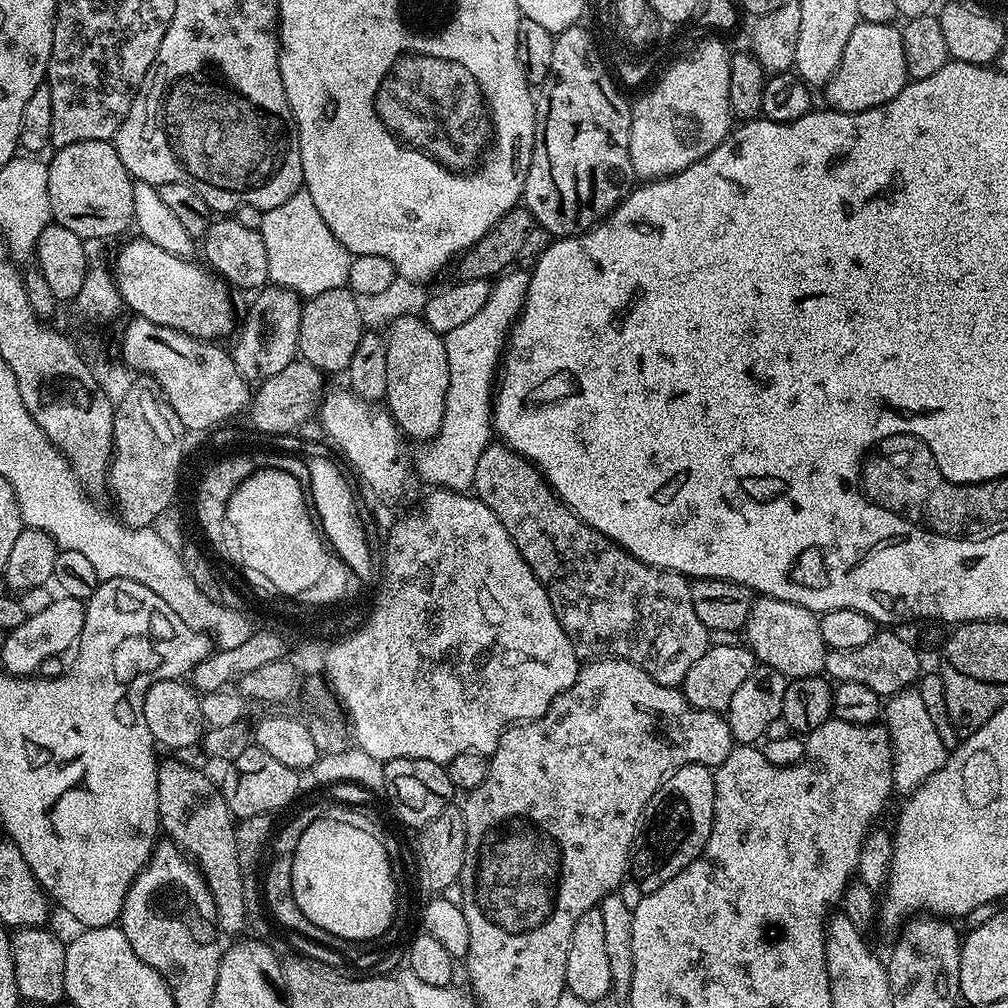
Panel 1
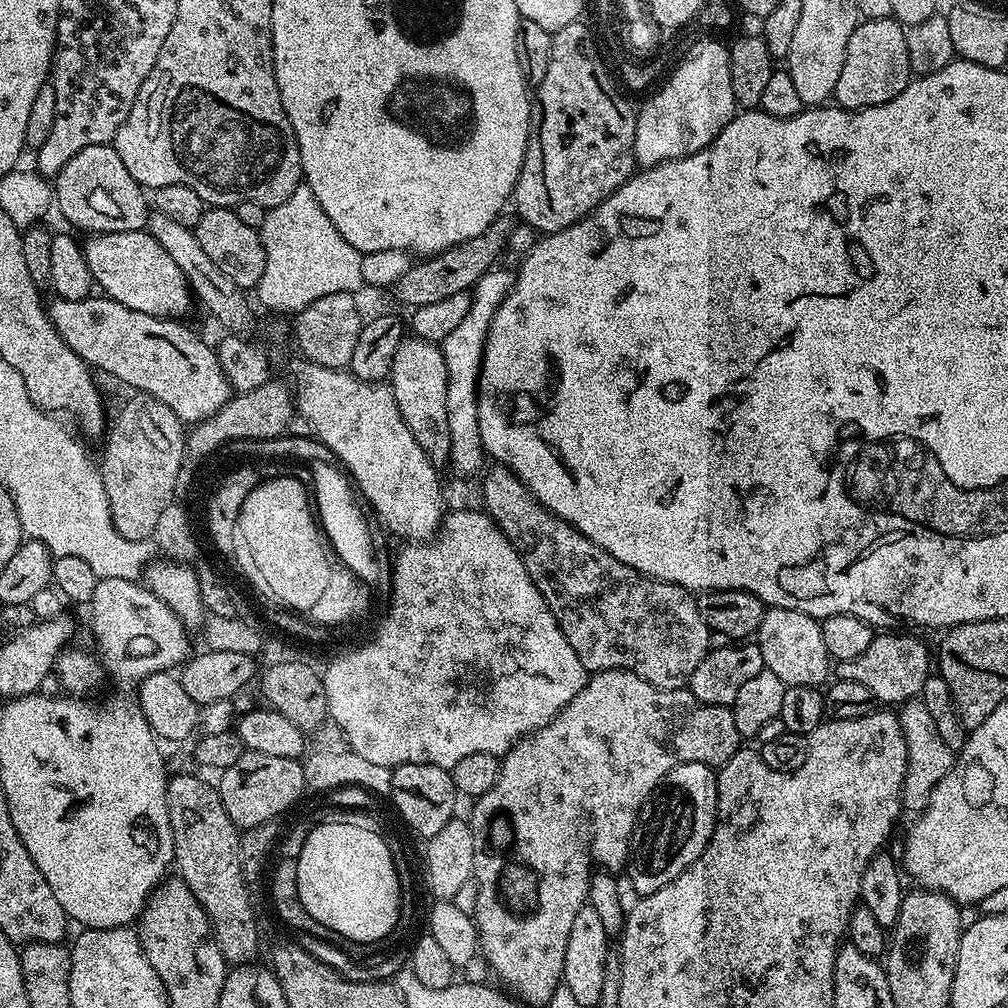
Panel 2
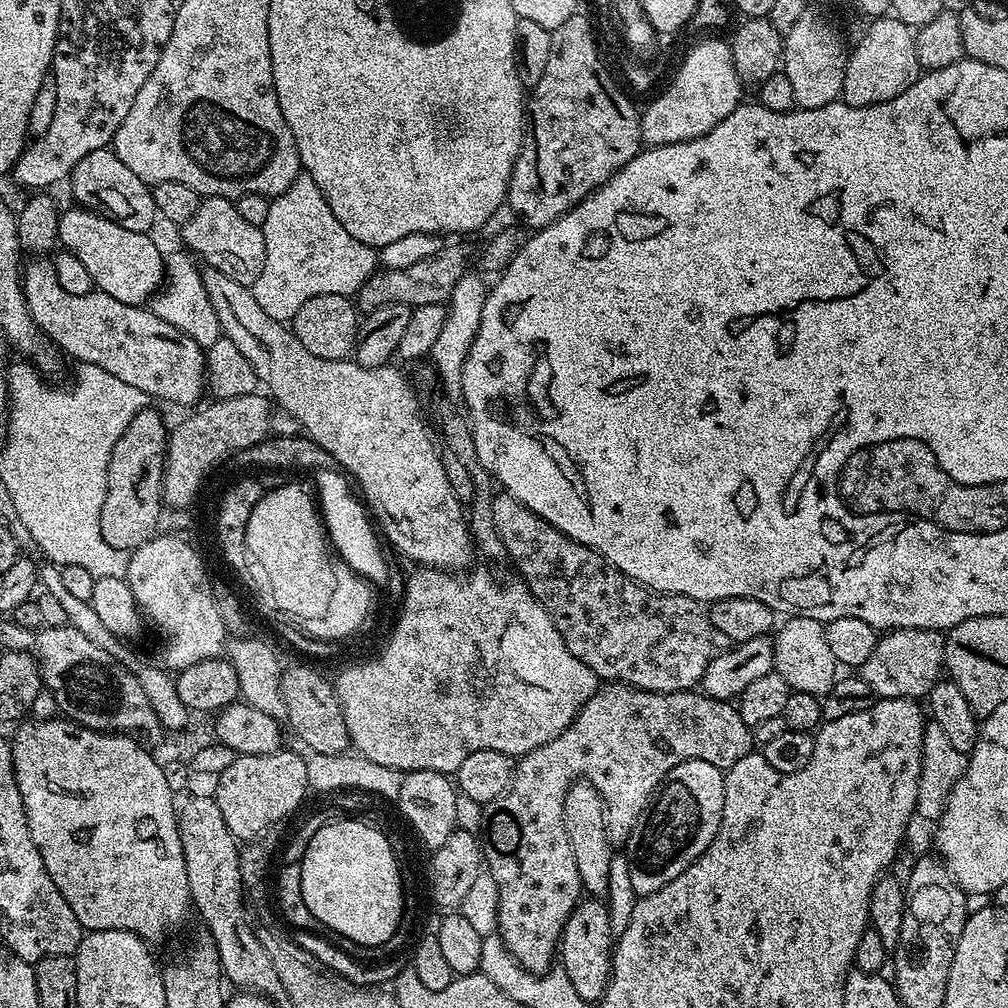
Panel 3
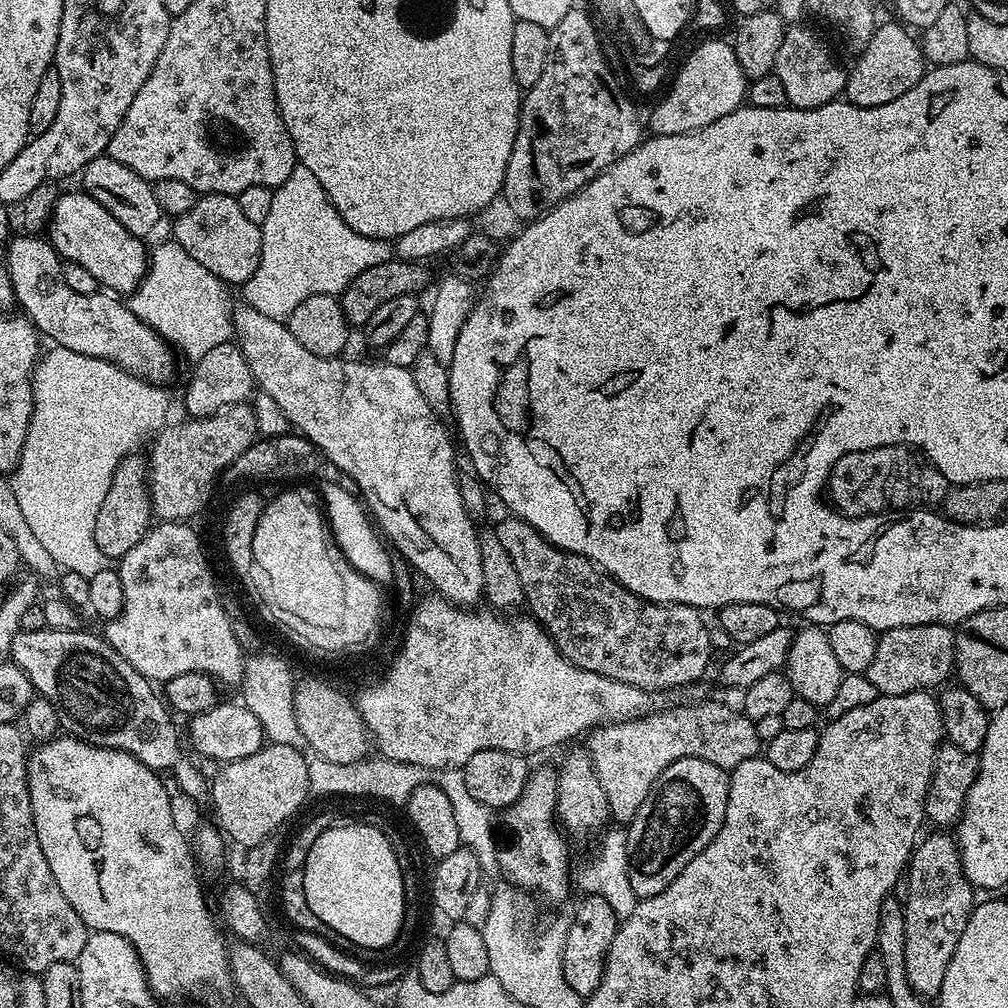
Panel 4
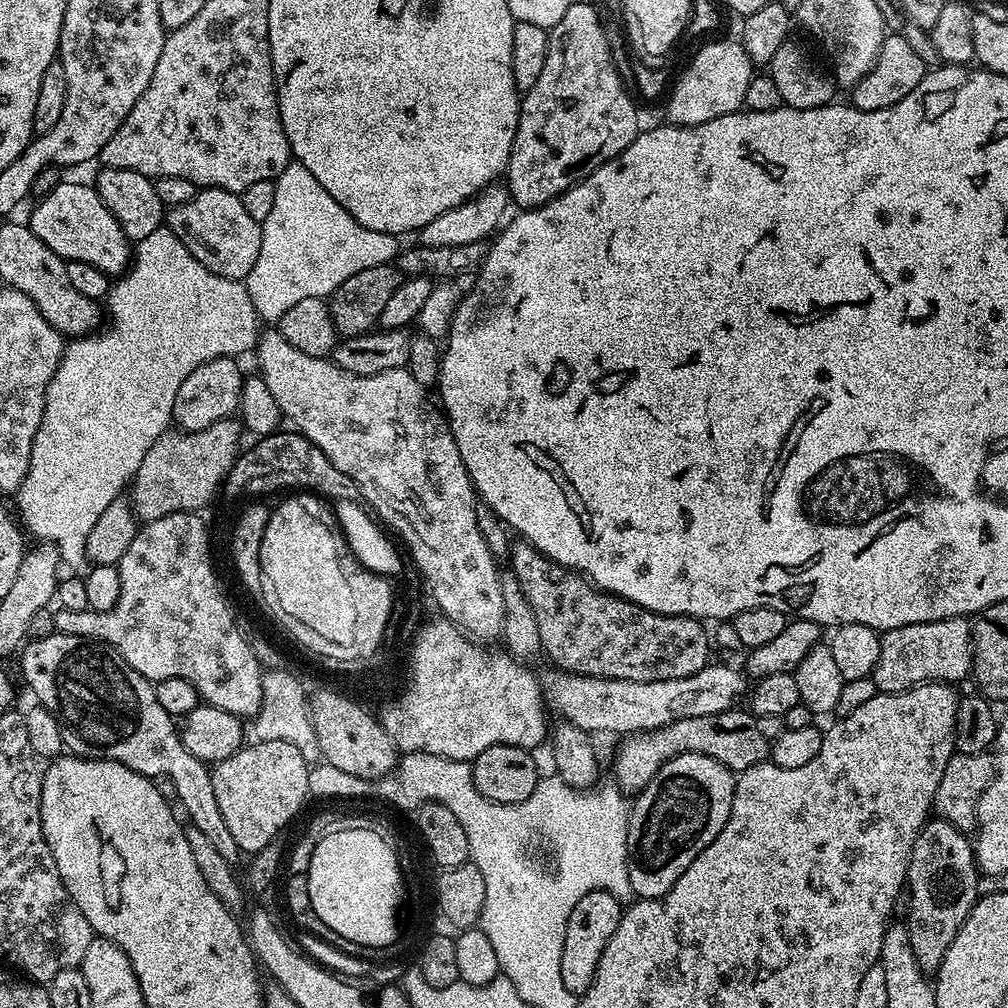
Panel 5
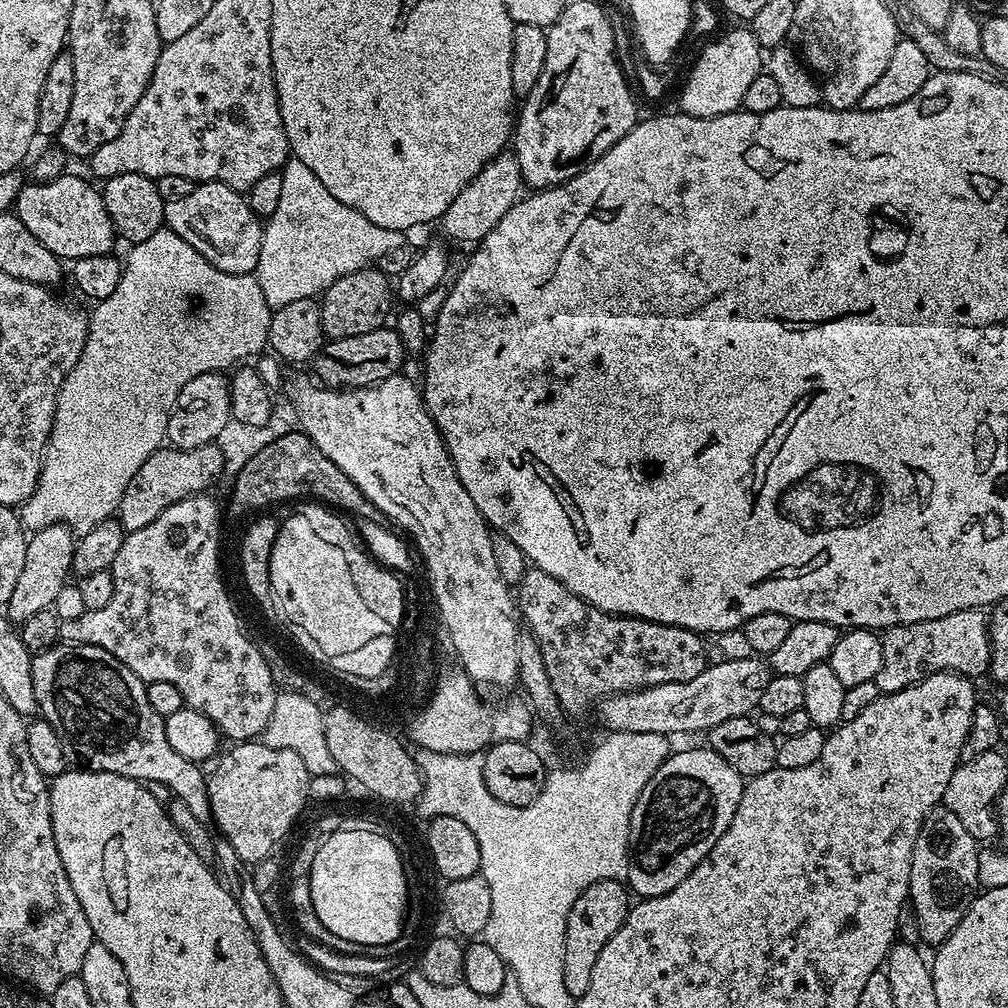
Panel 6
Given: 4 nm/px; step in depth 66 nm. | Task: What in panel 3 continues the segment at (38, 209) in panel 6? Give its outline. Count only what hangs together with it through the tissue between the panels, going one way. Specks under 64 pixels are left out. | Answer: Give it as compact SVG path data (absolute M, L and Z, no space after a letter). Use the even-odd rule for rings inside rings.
M72 206L69 212L61 211L58 234L60 235L59 247L65 252L72 252L74 258L78 258L78 262L82 262L82 266L86 266L93 285L99 291L110 294L110 298L118 298L118 302L144 306L161 291L166 280L166 260L163 255L160 257L160 248L151 240L153 237L149 233L126 230L126 226L105 218L101 213Z

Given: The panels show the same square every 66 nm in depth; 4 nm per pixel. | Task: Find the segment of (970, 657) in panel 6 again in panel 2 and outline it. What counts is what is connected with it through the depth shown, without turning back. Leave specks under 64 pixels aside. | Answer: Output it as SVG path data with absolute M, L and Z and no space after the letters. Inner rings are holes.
M884 630L873 635L870 646L866 646L863 654L858 654L858 658L841 660L834 668L839 679L862 682L862 686L867 686L870 694L874 694L884 706L899 706L907 700L917 699L934 668L933 657L932 660L928 657L928 648L918 637L899 636L896 632L899 631Z

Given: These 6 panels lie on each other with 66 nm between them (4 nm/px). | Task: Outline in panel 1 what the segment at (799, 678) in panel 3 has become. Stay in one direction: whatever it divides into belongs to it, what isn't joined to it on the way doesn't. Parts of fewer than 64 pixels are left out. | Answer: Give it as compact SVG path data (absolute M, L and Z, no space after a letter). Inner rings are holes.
M757 595L742 632L743 635L748 635L747 647L752 649L757 661L765 668L778 670L778 674L789 680L818 676L824 672L826 645L817 613L797 604L782 602L778 598Z

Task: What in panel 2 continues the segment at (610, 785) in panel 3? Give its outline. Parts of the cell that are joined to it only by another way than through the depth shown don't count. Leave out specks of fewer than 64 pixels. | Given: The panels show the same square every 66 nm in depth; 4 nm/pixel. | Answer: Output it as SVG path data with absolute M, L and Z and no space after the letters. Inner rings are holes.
M625 668L602 670L591 673L588 681L570 698L570 702L552 721L539 728L528 736L523 736L509 752L505 752L500 760L500 773L496 784L486 790L486 794L475 797L470 815L472 833L474 834L474 888L476 884L476 908L474 919L476 929L480 932L480 952L482 959L489 969L501 980L509 993L515 994L525 1005L547 1005L554 994L554 990L561 987L564 974L564 959L566 958L566 938L570 938L570 926L578 910L586 906L588 899L588 884L594 873L592 856L597 860L599 867L604 870L623 869L628 863L632 847L632 833L640 821L642 809L652 798L652 793L659 788L664 776L670 774L683 764L698 762L709 766L719 766L739 752L742 747L742 737L738 734L738 726L734 726L734 714L731 707L722 704L700 704L694 694L683 688L659 688L646 682L637 672L628 672Z

